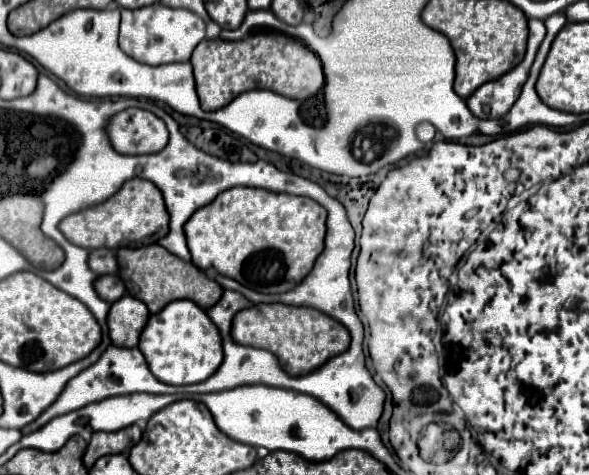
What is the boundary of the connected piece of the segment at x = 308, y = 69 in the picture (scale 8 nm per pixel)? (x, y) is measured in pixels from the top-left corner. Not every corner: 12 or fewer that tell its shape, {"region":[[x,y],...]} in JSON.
{"region":[[283,33],[203,39],[191,55],[201,109],[271,89],[305,101],[319,57]]}

